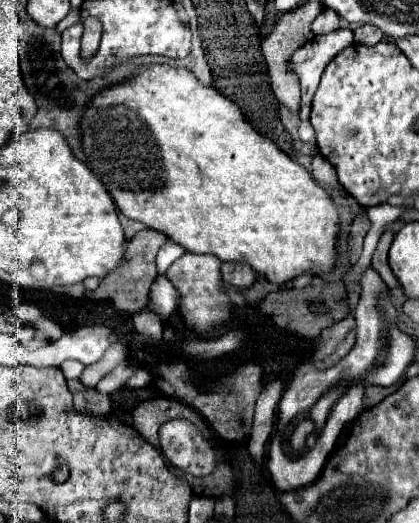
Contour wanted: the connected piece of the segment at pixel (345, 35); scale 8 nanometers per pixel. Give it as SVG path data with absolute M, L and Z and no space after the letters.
M338 29L328 35L314 37L312 43L306 43L304 47L296 49L296 53L292 53L292 57L288 59L288 71L298 77L302 89L302 105L300 105L302 121L310 119L310 105L318 89L322 71L342 49L346 49L352 43L354 43L352 31Z

